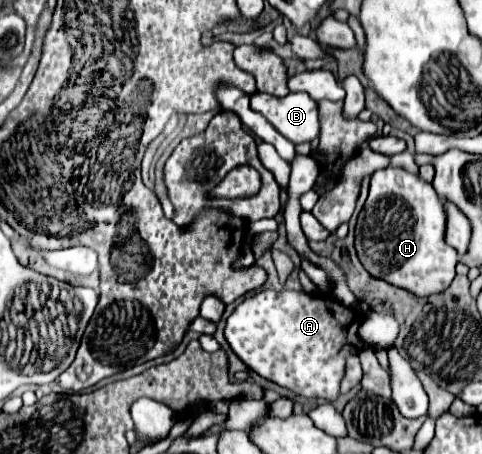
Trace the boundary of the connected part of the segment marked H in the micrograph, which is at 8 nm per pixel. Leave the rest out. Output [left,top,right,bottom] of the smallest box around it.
[356,167,458,295]

